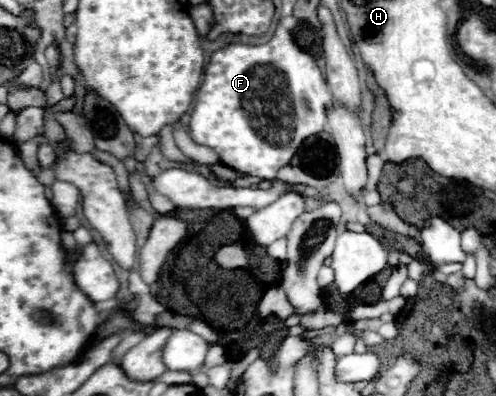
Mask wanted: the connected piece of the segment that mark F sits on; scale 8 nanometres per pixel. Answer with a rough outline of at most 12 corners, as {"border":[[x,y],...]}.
{"border":[[279,27],[211,55],[191,139],[271,181],[333,95]]}

